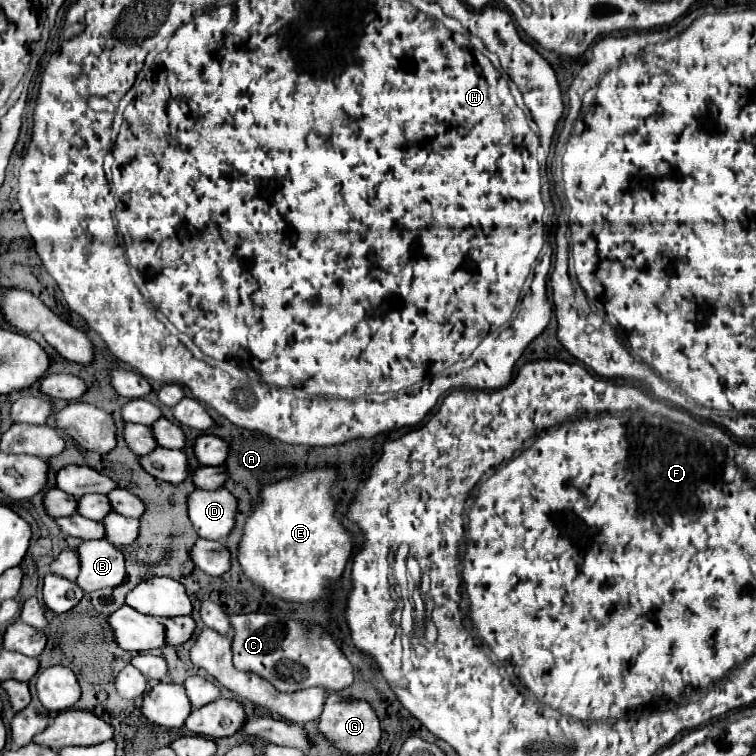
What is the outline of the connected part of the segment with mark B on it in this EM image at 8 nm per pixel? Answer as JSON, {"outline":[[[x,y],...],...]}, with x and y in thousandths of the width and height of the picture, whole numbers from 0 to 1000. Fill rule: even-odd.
{"outline":[[[110,716],[102,724],[107,758],[102,774],[112,782],[128,782],[136,776],[155,776],[165,766],[165,737],[160,726],[144,721],[144,716]]]}

